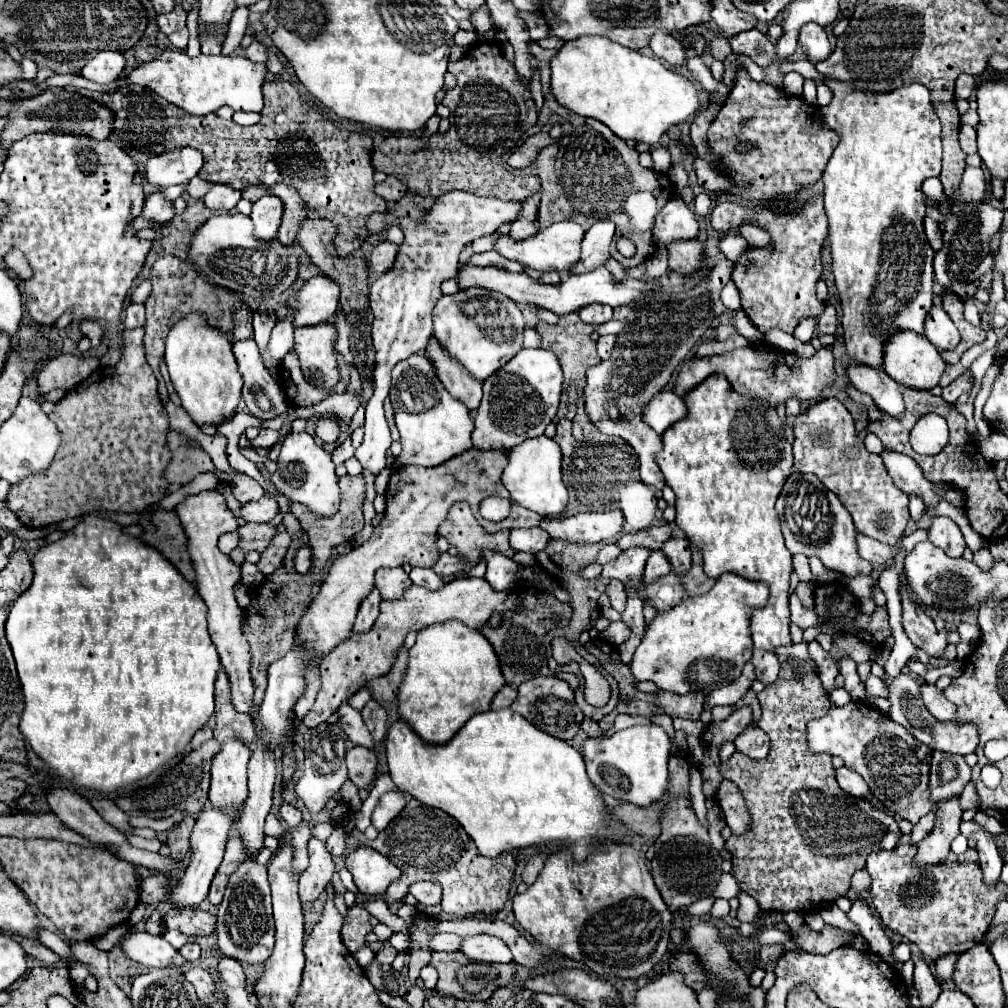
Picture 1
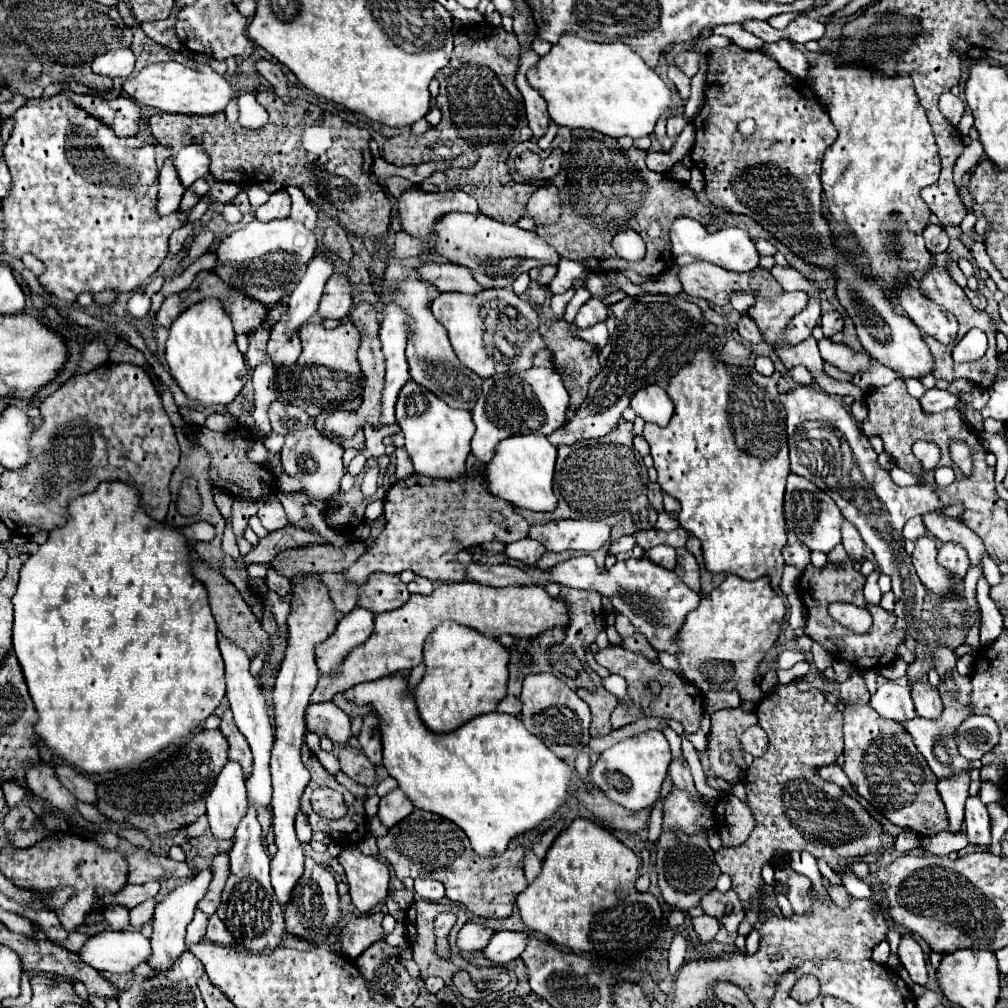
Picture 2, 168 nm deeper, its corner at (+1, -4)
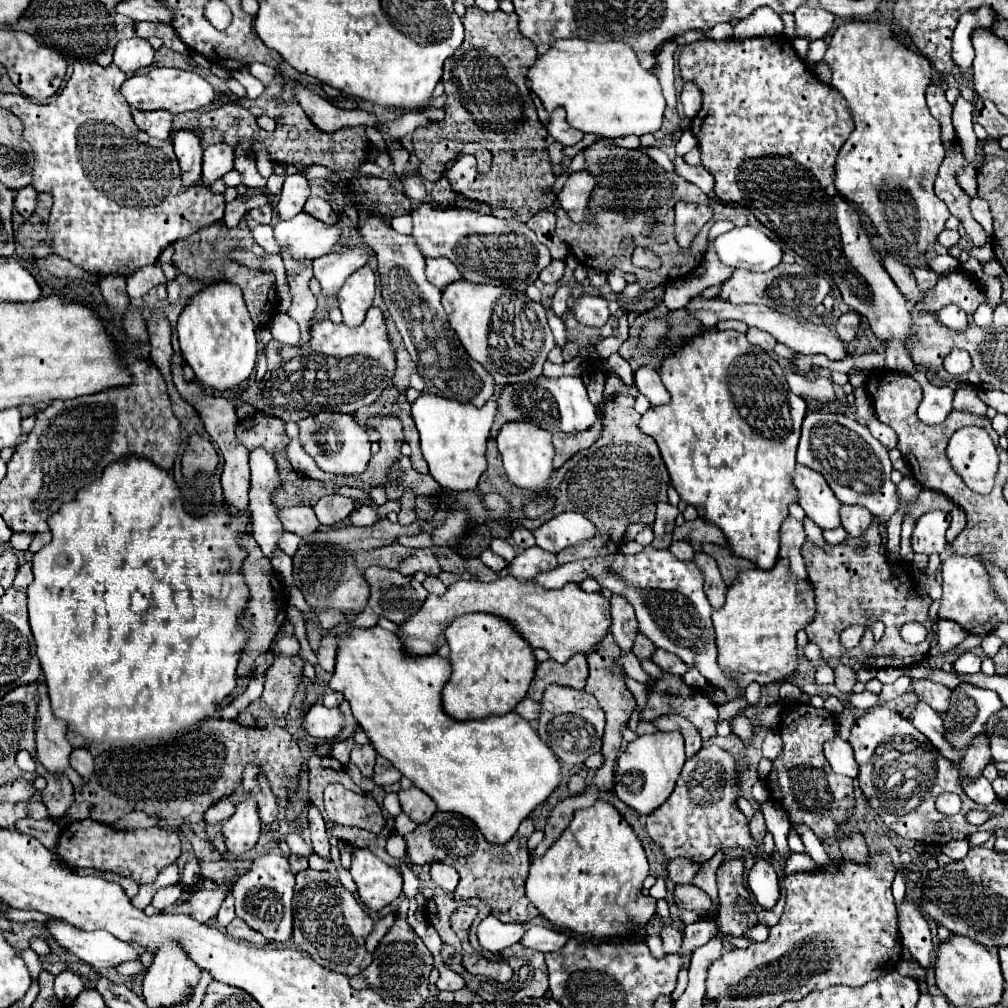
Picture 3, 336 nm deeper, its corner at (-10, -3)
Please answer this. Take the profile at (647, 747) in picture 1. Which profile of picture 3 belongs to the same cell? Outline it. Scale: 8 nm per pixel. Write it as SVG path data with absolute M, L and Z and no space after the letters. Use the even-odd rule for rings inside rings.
M656 731L652 735L640 735L620 753L614 771L614 791L620 801L630 805L642 815L650 815L656 811L674 791L676 779L686 761L684 755L684 737L676 731L662 733Z

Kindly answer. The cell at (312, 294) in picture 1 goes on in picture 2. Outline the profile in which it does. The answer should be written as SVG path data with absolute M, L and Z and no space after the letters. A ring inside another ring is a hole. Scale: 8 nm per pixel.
M333 274L325 284L325 292L321 296L317 314L321 316L321 320L325 320L325 318L343 320L349 314L351 304L353 304L351 286L349 286L347 278L341 274Z

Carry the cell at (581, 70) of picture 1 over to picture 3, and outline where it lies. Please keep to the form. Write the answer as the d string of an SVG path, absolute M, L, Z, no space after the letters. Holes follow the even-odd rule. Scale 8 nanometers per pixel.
M560 39L550 45L544 55L538 55L534 65L528 69L528 81L532 93L536 93L548 113L562 107L568 113L568 123L584 133L596 133L602 137L624 137L656 133L662 125L666 101L660 91L660 83L652 71L640 67L636 53L620 41L596 43L584 39Z

